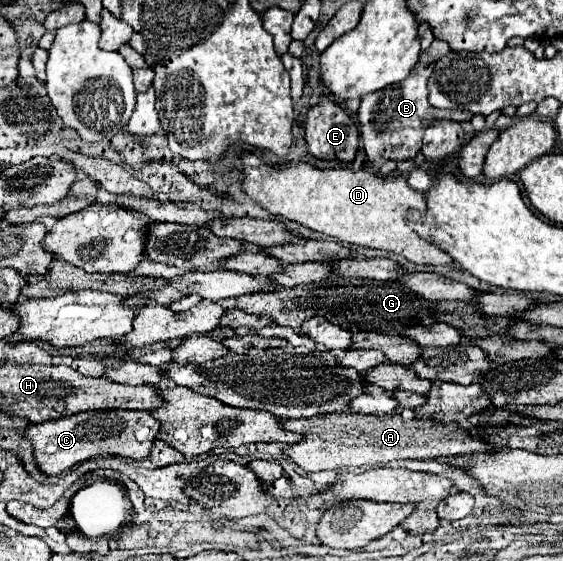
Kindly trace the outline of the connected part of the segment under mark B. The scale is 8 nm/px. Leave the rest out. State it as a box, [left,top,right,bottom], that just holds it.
[359,39,473,169]

